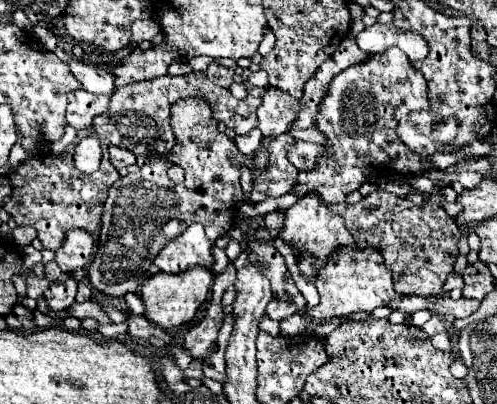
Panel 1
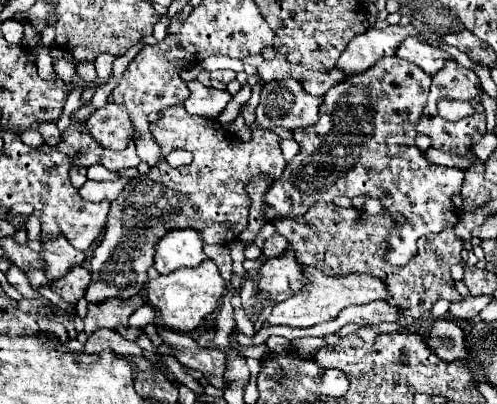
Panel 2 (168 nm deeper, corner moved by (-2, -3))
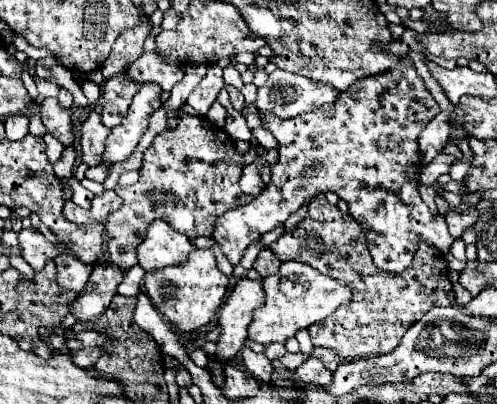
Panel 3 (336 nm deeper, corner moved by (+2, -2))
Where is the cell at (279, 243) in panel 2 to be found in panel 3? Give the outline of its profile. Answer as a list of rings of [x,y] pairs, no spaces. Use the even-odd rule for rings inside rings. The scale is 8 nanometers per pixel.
[[[269,248],[261,250],[259,256],[257,256],[257,260],[255,260],[255,264],[253,264],[253,268],[255,268],[261,276],[275,274],[275,272],[279,270],[279,266],[281,266],[281,262],[275,258],[275,254],[273,254]]]

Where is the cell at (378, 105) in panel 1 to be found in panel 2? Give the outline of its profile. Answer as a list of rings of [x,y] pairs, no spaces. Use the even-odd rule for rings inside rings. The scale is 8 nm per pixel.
[[[383,57],[379,59],[379,63],[375,63],[375,67],[369,67],[365,73],[359,73],[353,79],[345,79],[343,83],[331,87],[319,111],[321,119],[315,123],[315,127],[311,125],[307,129],[297,129],[293,133],[293,139],[301,145],[301,153],[283,169],[281,179],[273,181],[273,185],[267,189],[263,197],[267,205],[265,207],[267,221],[273,221],[277,217],[281,219],[281,217],[305,215],[307,209],[311,209],[317,201],[333,201],[333,197],[337,195],[345,197],[369,195],[373,199],[379,199],[385,207],[389,205],[391,213],[397,211],[407,217],[407,223],[389,237],[391,251],[385,255],[385,259],[395,267],[403,267],[415,257],[419,237],[439,233],[447,225],[455,225],[457,209],[451,197],[461,191],[463,169],[431,164],[423,151],[405,151],[405,147],[415,145],[417,135],[415,123],[427,101],[429,85],[431,77],[423,73],[417,65],[407,63],[399,57]]]

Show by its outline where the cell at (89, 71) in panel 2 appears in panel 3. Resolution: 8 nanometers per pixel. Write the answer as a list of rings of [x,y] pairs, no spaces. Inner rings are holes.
[[[83,78],[81,88],[83,88],[85,96],[91,100],[91,104],[97,104],[97,102],[99,102],[99,98],[101,98],[101,86],[99,86],[99,84],[91,82],[89,78]]]

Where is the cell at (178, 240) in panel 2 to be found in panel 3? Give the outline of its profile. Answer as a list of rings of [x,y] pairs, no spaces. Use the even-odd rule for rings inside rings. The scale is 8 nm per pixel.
[[[155,220],[145,234],[145,240],[137,248],[137,258],[143,270],[157,270],[183,264],[193,250],[195,246],[185,234],[173,230],[163,220]]]

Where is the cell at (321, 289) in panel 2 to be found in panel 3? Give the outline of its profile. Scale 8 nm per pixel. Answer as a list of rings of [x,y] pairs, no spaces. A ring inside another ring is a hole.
[[[285,262],[277,274],[263,278],[263,290],[265,304],[259,310],[253,310],[253,320],[249,324],[249,338],[259,344],[285,342],[287,338],[293,338],[297,330],[321,322],[351,300],[349,286],[299,262]]]

